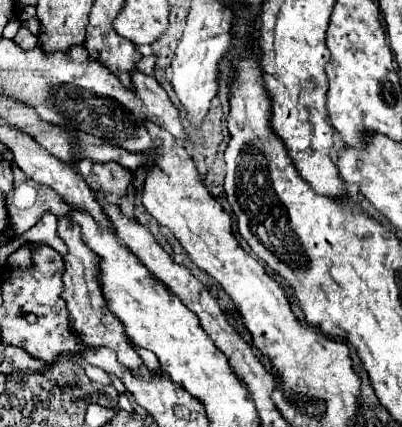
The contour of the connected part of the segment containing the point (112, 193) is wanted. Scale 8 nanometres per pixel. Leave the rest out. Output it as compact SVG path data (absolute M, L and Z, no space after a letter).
M110 161L110 163L96 163L92 167L92 173L94 173L92 187L94 189L102 189L102 193L104 193L104 201L102 203L120 205L122 195L130 187L132 173L128 169L124 169L122 165L114 163L114 161Z

